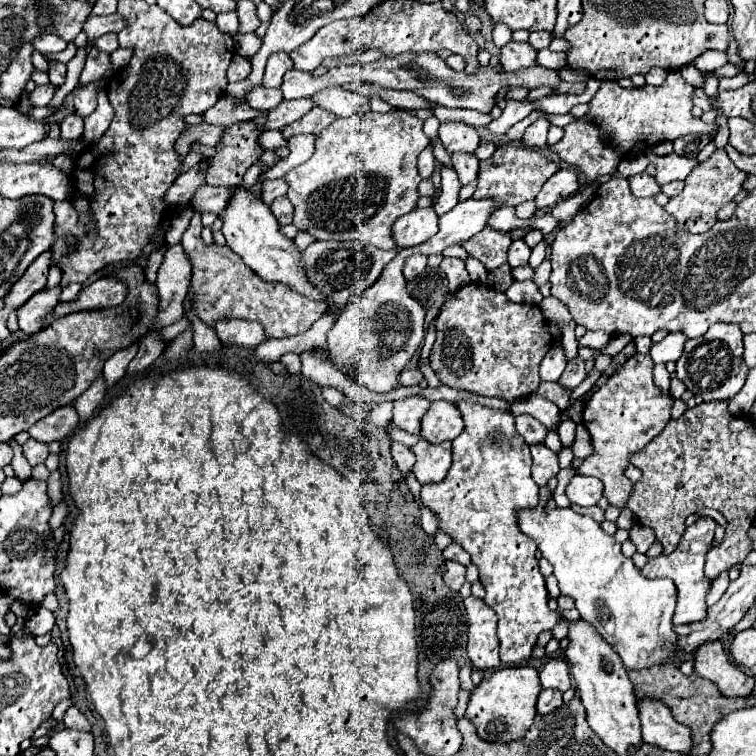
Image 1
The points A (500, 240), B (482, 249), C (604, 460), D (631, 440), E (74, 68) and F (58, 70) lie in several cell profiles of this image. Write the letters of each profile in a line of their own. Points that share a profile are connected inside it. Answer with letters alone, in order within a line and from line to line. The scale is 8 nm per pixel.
A B
C D
E
F

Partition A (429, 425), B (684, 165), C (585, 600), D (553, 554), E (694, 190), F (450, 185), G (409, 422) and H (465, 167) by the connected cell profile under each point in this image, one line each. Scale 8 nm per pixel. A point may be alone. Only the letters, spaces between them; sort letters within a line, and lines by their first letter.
A
B
C D
E
F
G
H

